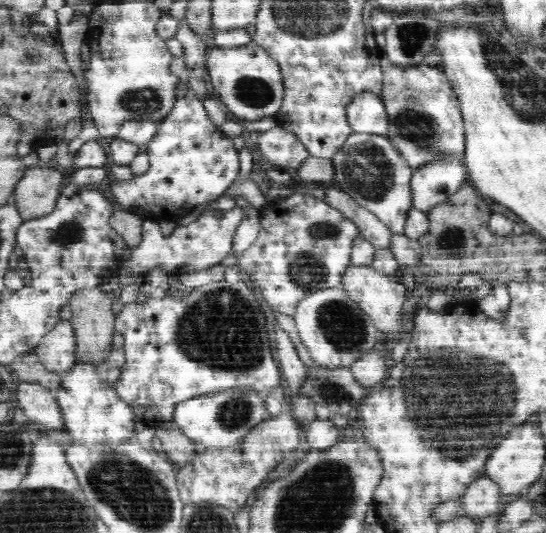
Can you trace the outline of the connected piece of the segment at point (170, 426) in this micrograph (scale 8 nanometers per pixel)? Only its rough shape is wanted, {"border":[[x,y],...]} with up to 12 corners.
{"border":[[173,422],[155,425],[169,461],[175,467],[195,458],[196,442]]}

